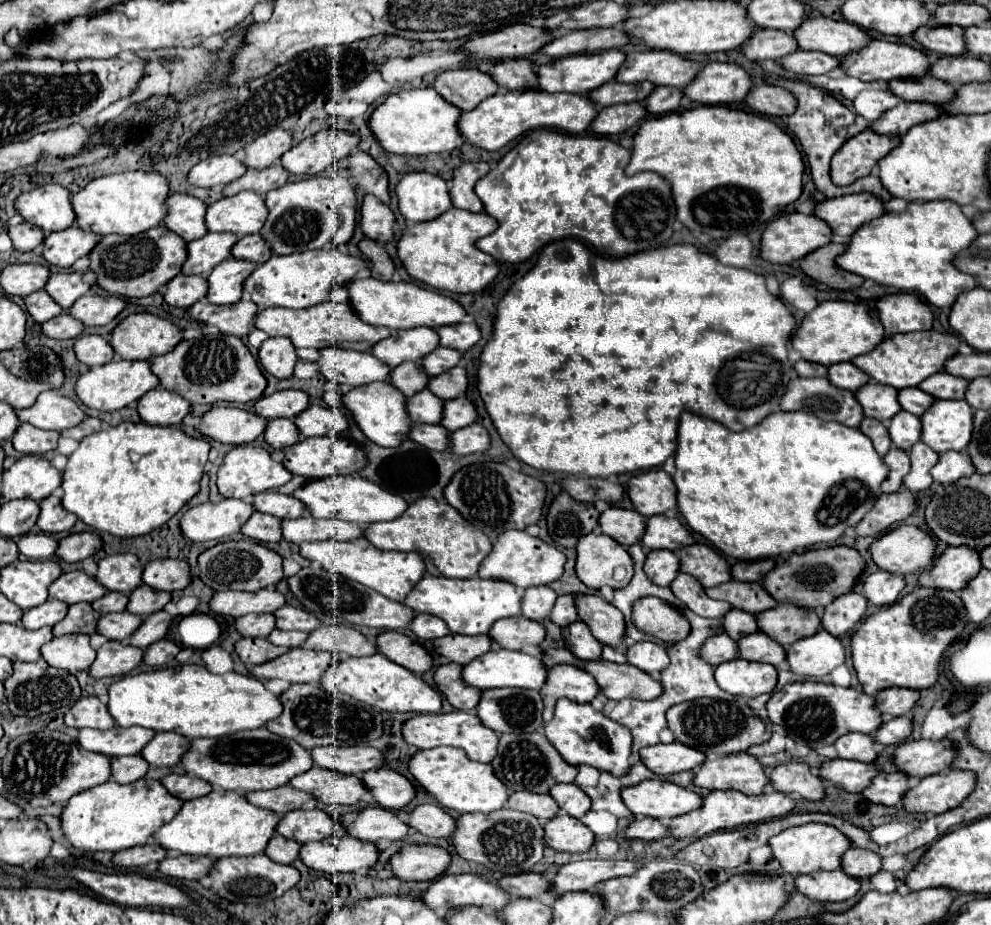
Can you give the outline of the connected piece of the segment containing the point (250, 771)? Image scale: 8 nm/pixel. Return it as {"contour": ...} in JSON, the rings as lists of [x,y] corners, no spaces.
{"contour":[[[261,727],[217,739],[191,741],[191,749],[189,753],[185,753],[181,763],[189,775],[201,777],[211,785],[249,793],[249,791],[263,791],[287,785],[293,777],[313,767],[313,757],[297,741],[279,737],[271,733],[267,727]]]}

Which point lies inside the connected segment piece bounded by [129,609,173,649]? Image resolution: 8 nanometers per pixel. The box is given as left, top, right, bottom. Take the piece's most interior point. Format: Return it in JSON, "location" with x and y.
{"location":[155,626]}

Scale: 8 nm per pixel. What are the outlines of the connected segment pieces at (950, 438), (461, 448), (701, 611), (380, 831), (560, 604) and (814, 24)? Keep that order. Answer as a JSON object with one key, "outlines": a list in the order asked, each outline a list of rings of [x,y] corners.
{"outlines":[[[[935,401],[929,411],[921,415],[921,441],[933,451],[963,451],[973,435],[975,409],[961,401]]],[[[481,423],[467,425],[465,429],[457,429],[451,433],[451,449],[459,455],[483,453],[491,447],[491,437]]],[[[679,573],[677,579],[671,583],[673,593],[697,615],[709,617],[709,619],[721,619],[727,611],[731,611],[731,605],[725,601],[715,601],[711,599],[701,583],[689,573]]],[[[367,807],[357,813],[347,813],[341,817],[347,833],[369,843],[379,839],[399,841],[409,833],[409,825],[393,811],[383,807]]],[[[571,593],[571,595],[561,595],[561,597],[557,599],[557,603],[555,603],[553,611],[551,611],[551,621],[553,621],[553,623],[565,627],[565,625],[569,625],[569,623],[573,623],[573,621],[579,619],[579,615],[577,615],[577,605],[575,605],[575,597],[577,597],[577,595]]],[[[823,15],[811,17],[801,25],[801,29],[793,31],[799,49],[805,51],[823,51],[835,57],[845,57],[867,47],[873,39],[871,35],[855,23],[835,21]]]]}

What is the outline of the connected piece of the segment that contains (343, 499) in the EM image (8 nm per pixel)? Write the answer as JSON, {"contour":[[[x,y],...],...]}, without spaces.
{"contour":[[[361,475],[325,477],[325,479],[309,481],[301,489],[297,489],[293,497],[301,499],[313,517],[333,517],[341,521],[353,521],[359,525],[391,521],[401,517],[401,513],[407,509],[407,503],[399,495],[381,489],[379,485],[373,485],[373,481],[365,481],[365,477]]]}

